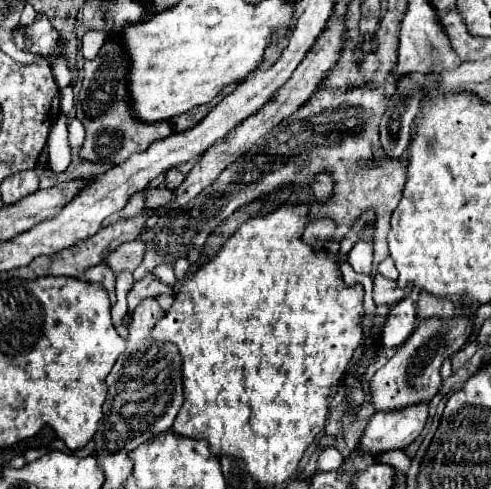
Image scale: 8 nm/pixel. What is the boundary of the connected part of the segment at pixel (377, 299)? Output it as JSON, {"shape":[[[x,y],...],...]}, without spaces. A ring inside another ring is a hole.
{"shape":[[[376,275],[374,277],[374,303],[376,305],[396,305],[398,301],[402,301],[404,297],[412,295],[412,287],[404,287],[400,289],[394,281],[382,277],[382,275]]]}

